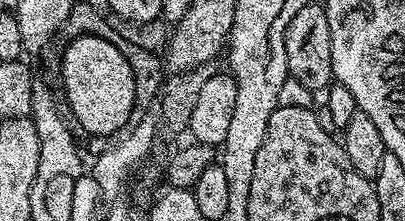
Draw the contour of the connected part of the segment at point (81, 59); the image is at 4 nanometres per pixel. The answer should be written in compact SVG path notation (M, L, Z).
M73 37L67 43L60 61L60 77L77 123L96 137L118 132L127 121L133 120L132 108L136 105L134 71L130 71L126 55L101 37Z

